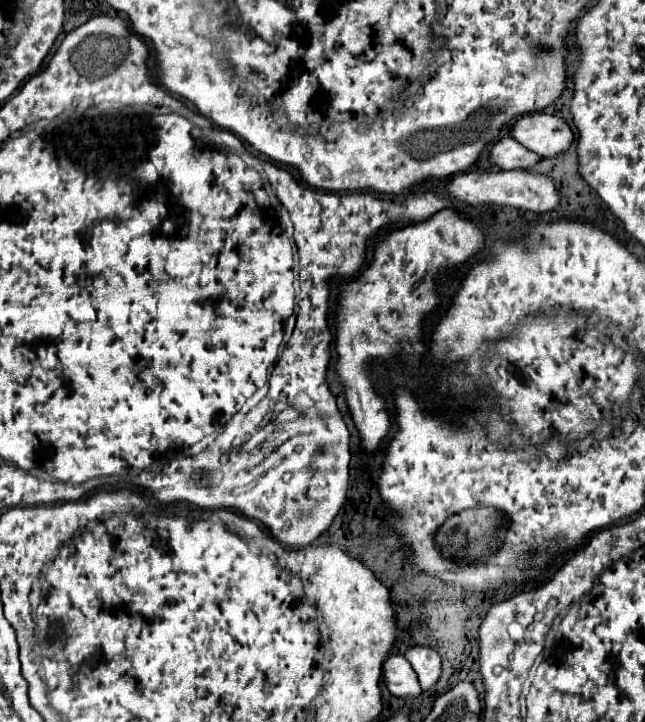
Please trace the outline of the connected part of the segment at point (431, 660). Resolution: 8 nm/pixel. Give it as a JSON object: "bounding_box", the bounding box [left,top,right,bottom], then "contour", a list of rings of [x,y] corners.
{"bounding_box":[404,645,442,691],"contour":[[[418,645],[418,647],[408,649],[404,657],[410,661],[412,669],[416,671],[422,689],[430,691],[438,683],[438,679],[442,675],[440,655],[434,649],[430,649],[430,647],[420,647]]]}

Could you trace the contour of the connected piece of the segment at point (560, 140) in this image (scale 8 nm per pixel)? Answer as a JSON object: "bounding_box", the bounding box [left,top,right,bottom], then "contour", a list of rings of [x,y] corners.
{"bounding_box":[510,113,574,157],"contour":[[[534,113],[522,117],[514,125],[510,135],[542,157],[560,155],[568,151],[568,147],[574,141],[574,133],[570,125],[562,117],[546,115],[546,113]]]}

